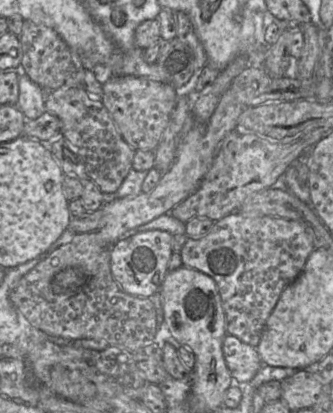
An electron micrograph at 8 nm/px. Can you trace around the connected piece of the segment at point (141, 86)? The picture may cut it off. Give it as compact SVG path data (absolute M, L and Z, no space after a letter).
M133 75L111 76L103 84L102 103L122 138L134 151L156 150L169 123L177 99L176 89L172 85L146 77Z

